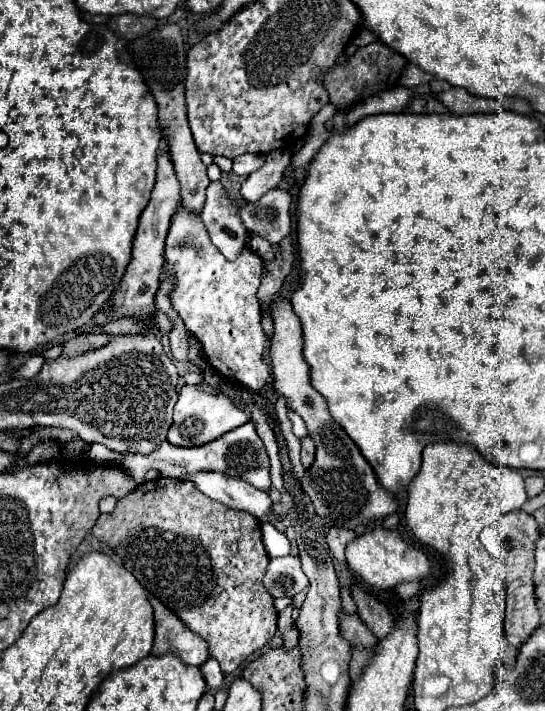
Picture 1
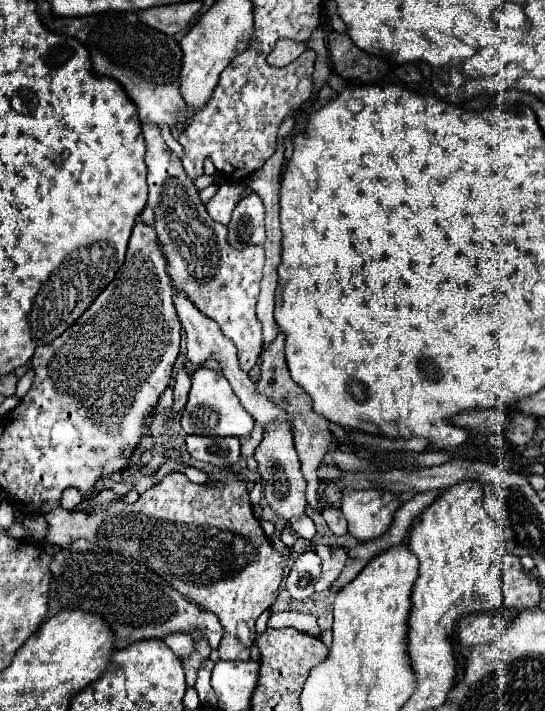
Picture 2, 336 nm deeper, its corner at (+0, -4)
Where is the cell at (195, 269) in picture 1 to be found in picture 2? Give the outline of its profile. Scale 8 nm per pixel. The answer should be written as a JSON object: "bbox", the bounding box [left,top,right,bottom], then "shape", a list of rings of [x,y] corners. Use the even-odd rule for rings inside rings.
{"bbox":[141,124,265,372],"shape":[[[151,124],[141,126],[147,144],[145,162],[149,168],[149,206],[153,206],[155,212],[153,228],[159,236],[159,242],[165,244],[167,274],[173,282],[173,288],[189,296],[189,300],[205,316],[219,324],[221,332],[237,346],[241,370],[249,372],[263,352],[261,322],[255,316],[261,270],[265,262],[263,248],[233,248],[227,240],[227,226],[213,222],[199,198],[199,190],[193,186],[189,176],[185,176],[181,160],[161,138],[161,130]]]}

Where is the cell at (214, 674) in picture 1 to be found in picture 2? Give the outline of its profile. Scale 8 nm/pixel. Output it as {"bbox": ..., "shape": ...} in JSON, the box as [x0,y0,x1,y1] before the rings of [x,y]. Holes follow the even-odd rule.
{"bbox":[165,634,193,660],"shape":[[[169,634],[169,638],[165,640],[165,644],[183,660],[193,656],[193,640],[185,634]]]}

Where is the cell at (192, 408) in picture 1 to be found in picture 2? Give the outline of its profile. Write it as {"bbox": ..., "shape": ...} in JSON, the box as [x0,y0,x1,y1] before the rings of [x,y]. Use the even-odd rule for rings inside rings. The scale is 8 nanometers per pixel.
{"bbox":[181,368,253,436],"shape":[[[197,368],[191,374],[193,386],[189,392],[187,406],[181,412],[181,428],[187,434],[197,434],[197,436],[249,436],[253,430],[253,418],[243,410],[239,404],[239,398],[233,394],[227,378],[223,374],[217,374],[207,368]]]}

